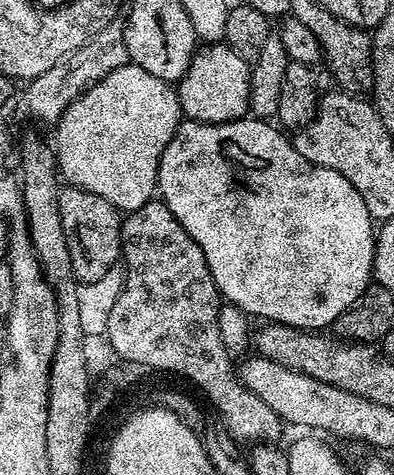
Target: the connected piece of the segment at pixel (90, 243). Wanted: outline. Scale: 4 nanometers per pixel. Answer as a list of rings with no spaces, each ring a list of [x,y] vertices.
[[[65,186],[61,188],[59,198],[59,218],[63,218],[63,234],[67,250],[71,254],[73,277],[81,284],[96,282],[112,267],[119,264],[121,250],[122,213],[117,211],[107,198],[91,194],[82,188]]]

